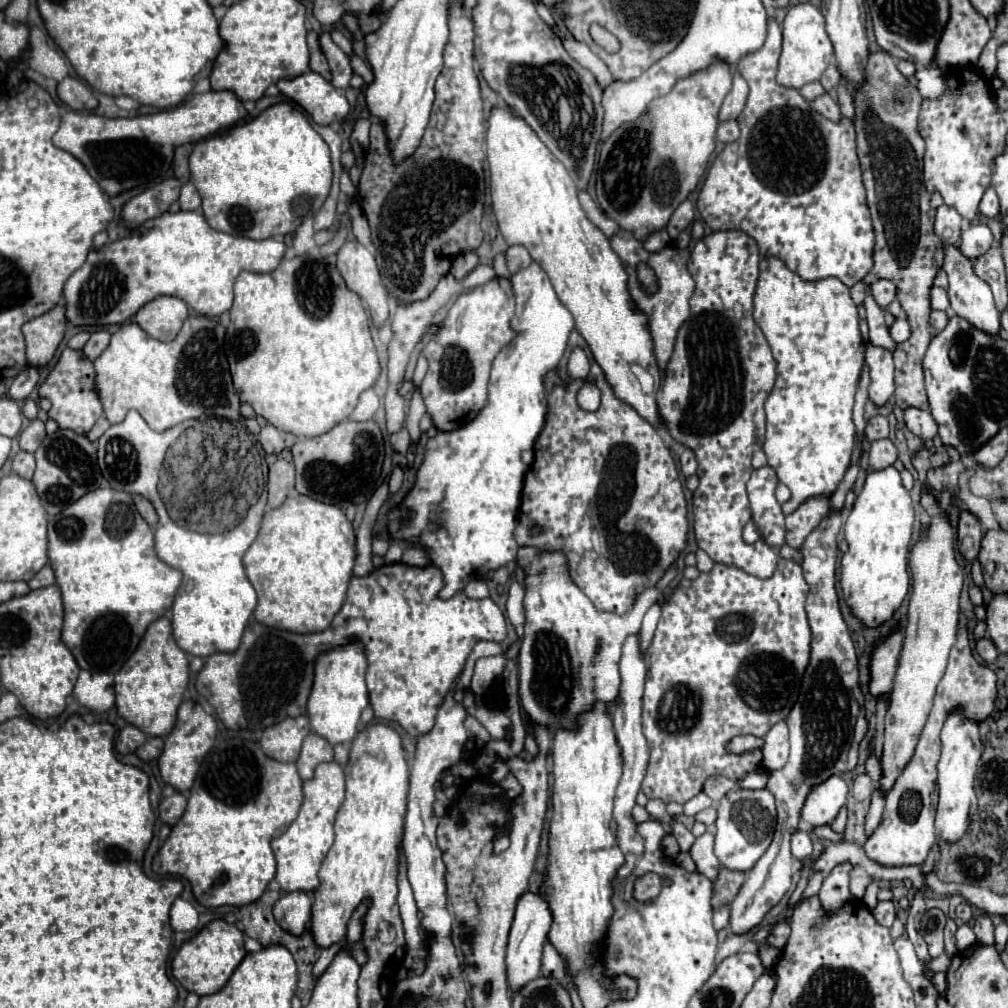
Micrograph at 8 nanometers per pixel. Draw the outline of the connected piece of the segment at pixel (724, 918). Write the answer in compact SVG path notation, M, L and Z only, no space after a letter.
M724 906L724 908L718 908L718 910L714 910L714 928L720 932L720 930L724 930L726 926L728 926L728 906Z

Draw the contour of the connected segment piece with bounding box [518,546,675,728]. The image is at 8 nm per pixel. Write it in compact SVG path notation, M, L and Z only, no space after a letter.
M520 546L518 548L518 564L524 570L524 642L520 646L520 704L528 712L530 720L544 726L556 726L556 728L576 728L576 716L584 710L592 708L592 702L602 700L608 706L612 706L612 698L616 698L616 690L620 688L620 674L618 674L618 660L620 660L620 646L624 644L624 638L630 632L640 630L640 622L646 614L646 610L658 600L664 598L664 592L675 576L675 568L672 566L664 576L658 580L656 586L646 588L634 608L626 614L614 614L598 610L590 598L572 582L568 560L564 552L560 550L538 550L534 546Z

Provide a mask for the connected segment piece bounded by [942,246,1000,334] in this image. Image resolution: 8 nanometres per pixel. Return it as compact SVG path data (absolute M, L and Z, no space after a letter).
M946 246L944 248L946 256L944 256L944 270L948 274L948 280L950 280L950 288L948 288L948 298L950 298L950 304L954 308L954 312L968 320L972 326L988 332L988 334L998 334L1000 332L1000 314L994 306L994 298L992 298L992 292L990 292L990 286L980 280L976 274L974 274L974 268L972 268L972 262L956 248L956 246Z

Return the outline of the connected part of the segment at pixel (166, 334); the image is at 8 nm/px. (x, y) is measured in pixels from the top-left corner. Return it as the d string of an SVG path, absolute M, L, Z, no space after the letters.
M160 296L148 302L134 316L140 328L156 340L172 340L180 332L184 320L188 316L188 306L174 296Z

